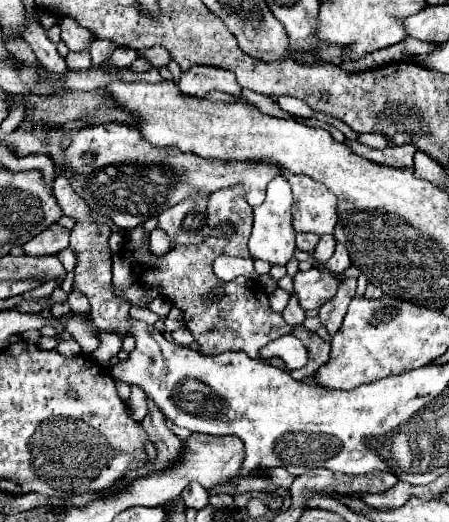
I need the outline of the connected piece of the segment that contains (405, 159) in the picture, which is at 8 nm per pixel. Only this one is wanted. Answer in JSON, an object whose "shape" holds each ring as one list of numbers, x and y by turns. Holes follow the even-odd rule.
{"shape":[[357,140,346,141,346,144,351,151,374,163,380,165,388,165,388,167,398,167,398,169,412,169,414,167,414,153,418,151,414,145,400,145,400,147,386,147,384,151,366,147,366,145,358,142],[360,149,360,151,358,151]]}

